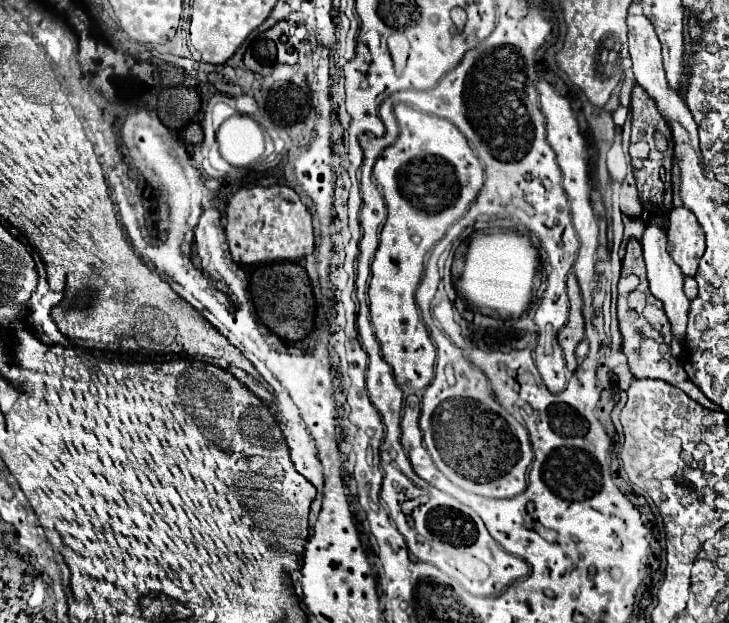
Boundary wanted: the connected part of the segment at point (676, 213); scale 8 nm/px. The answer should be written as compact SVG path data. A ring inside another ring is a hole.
M673 208L667 228L667 250L683 276L697 274L697 262L703 256L705 236L697 218L687 208Z

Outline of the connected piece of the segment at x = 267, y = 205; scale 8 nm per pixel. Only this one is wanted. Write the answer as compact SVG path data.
M287 186L241 188L227 206L225 224L229 248L237 264L257 264L267 260L297 262L313 252L313 224L307 206Z

